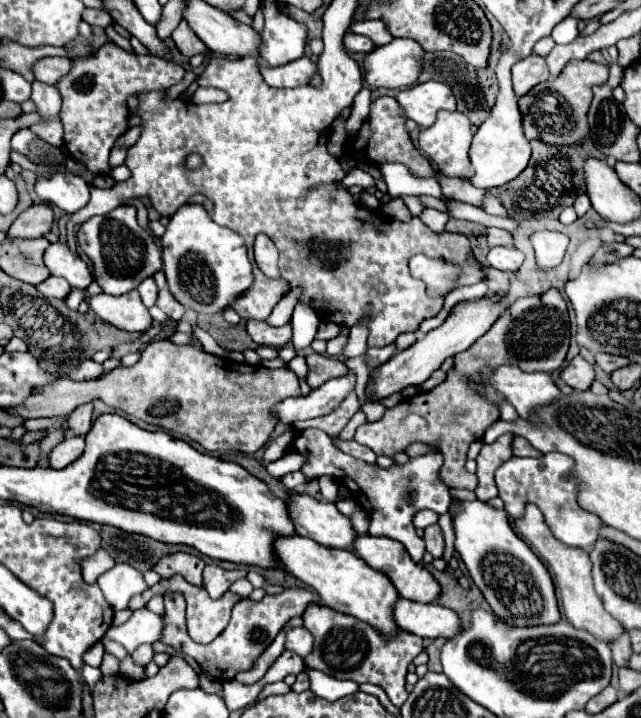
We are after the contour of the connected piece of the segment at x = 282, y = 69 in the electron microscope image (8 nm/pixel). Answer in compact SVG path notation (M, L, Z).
M307 56L275 68L259 64L259 72L271 88L295 88L301 84L309 84L309 78L315 74L315 70L317 66Z

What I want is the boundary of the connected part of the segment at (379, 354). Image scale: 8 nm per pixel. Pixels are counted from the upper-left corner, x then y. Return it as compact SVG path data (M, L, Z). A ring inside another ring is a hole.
M389 344L389 346L385 346L385 348L367 350L367 366L369 366L369 368L377 368L377 366L385 364L393 354L395 354L395 344Z

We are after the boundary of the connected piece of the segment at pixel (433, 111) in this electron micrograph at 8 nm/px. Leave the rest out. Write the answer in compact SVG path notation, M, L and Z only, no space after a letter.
M435 80L405 88L395 96L395 100L401 114L421 128L429 128L439 110L455 110L455 96L451 88Z

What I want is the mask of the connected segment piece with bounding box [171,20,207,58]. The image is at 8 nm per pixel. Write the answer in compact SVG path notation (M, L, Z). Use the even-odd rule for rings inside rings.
M185 20L179 22L179 26L175 28L175 32L171 34L175 46L179 48L179 52L187 58L195 56L195 54L203 54L207 52L207 46L197 38L197 34L189 28L189 24Z

